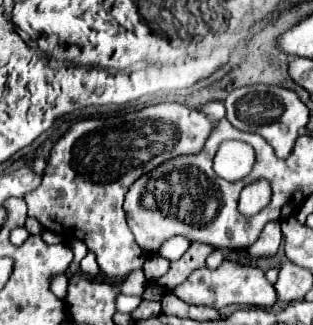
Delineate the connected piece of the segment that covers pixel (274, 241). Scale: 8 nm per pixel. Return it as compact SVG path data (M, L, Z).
M269 222L269 224L263 228L259 240L257 240L253 246L249 246L247 250L249 250L249 254L255 256L255 258L275 256L277 250L279 250L281 238L283 238L283 234L281 234L281 228L279 228L279 222Z

